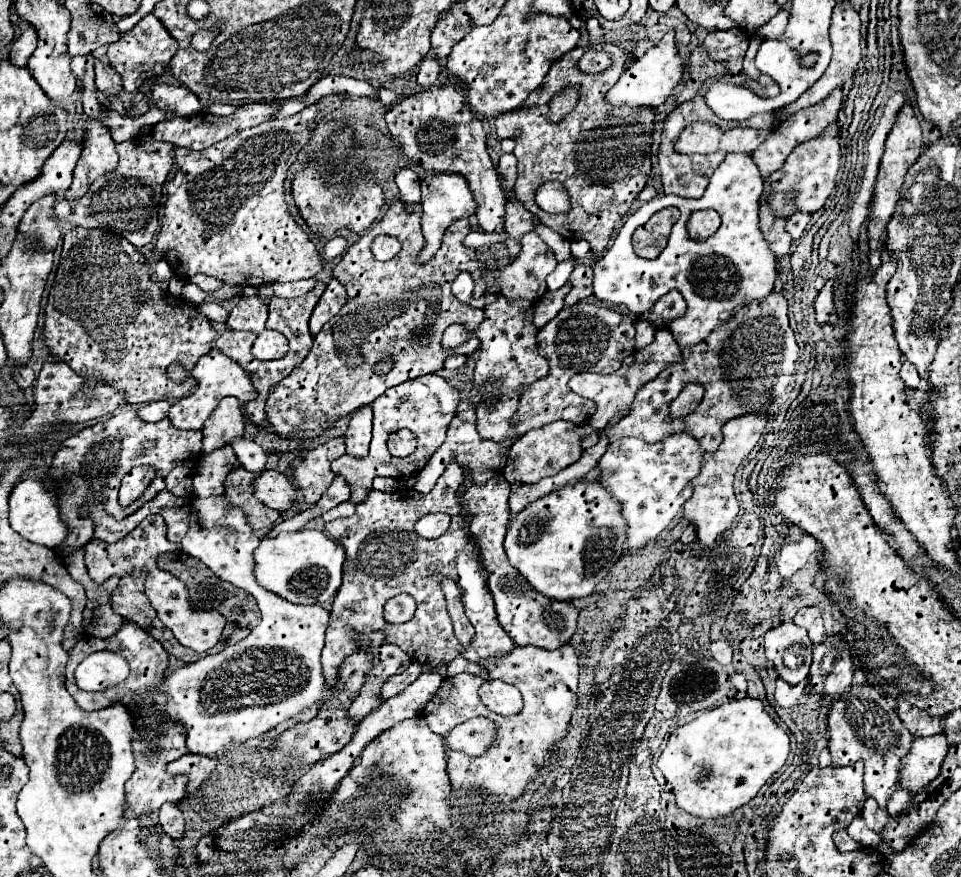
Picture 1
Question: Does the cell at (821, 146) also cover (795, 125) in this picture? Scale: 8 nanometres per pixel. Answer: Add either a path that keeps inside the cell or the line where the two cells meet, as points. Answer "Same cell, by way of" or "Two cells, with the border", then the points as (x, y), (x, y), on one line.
Two cells, with the border (770, 175), (772, 175), (772, 172), (778, 171), (783, 167), (785, 159), (797, 145), (800, 145), (803, 141), (821, 136), (830, 124), (838, 121)

